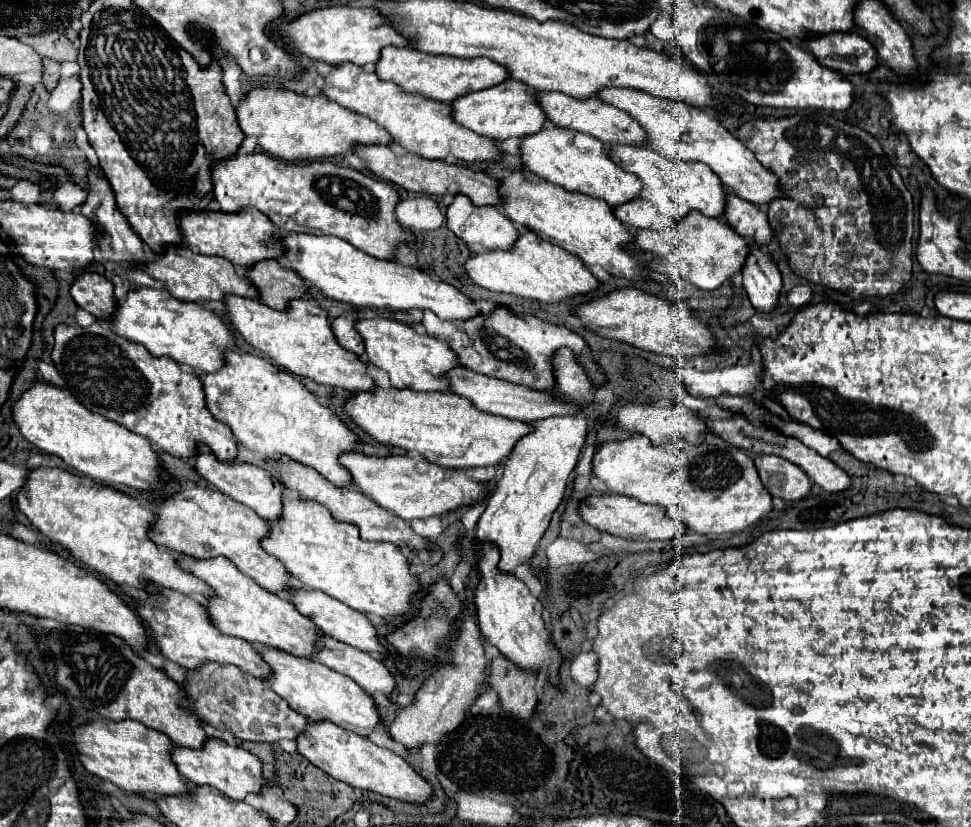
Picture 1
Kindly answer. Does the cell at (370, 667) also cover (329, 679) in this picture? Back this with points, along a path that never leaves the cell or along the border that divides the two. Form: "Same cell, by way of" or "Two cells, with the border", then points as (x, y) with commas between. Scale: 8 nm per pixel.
Two cells, with the border (313, 658), (314, 661), (320, 662), (352, 678), (361, 688), (372, 694)

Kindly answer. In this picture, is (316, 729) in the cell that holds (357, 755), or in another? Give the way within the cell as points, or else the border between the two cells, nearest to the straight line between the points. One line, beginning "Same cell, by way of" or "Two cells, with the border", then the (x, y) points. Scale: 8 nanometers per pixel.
Same cell, by way of (329, 741)

